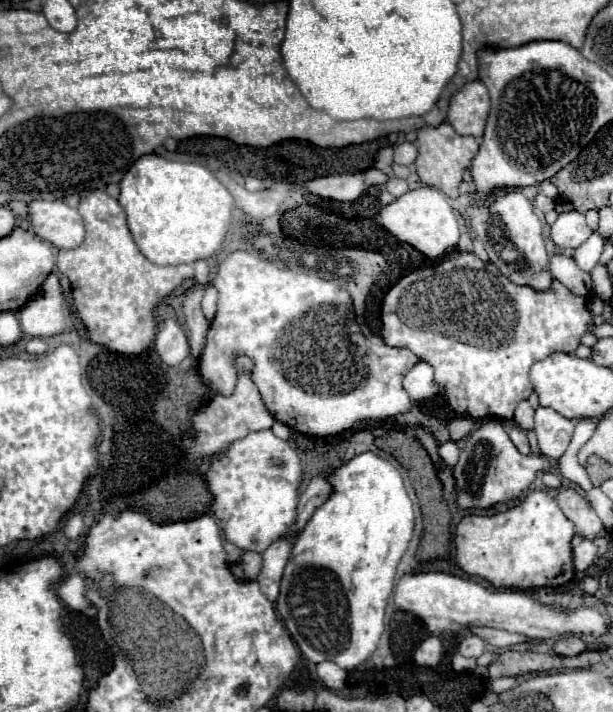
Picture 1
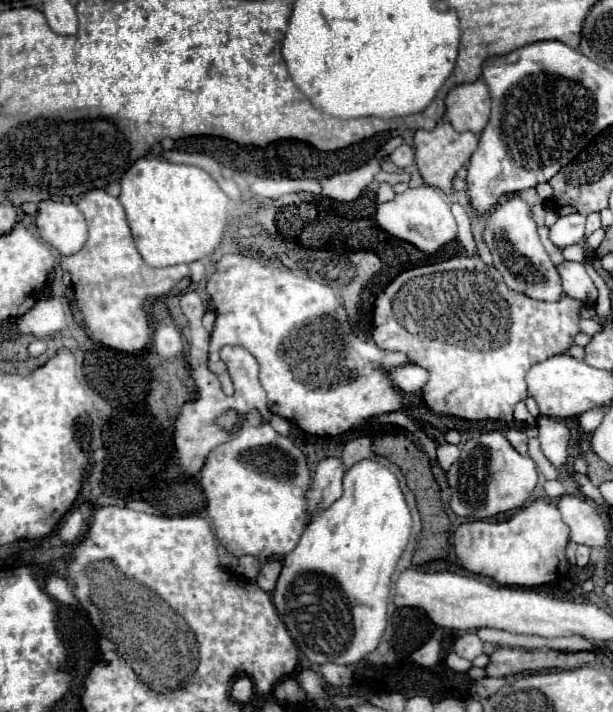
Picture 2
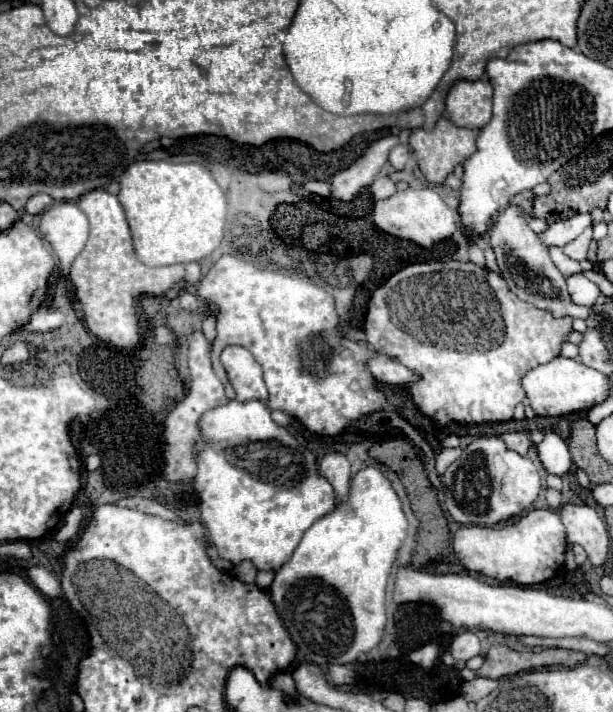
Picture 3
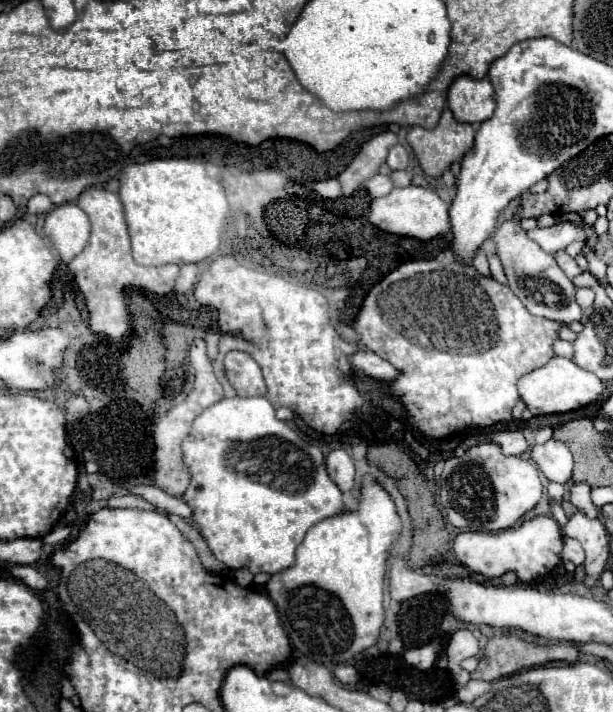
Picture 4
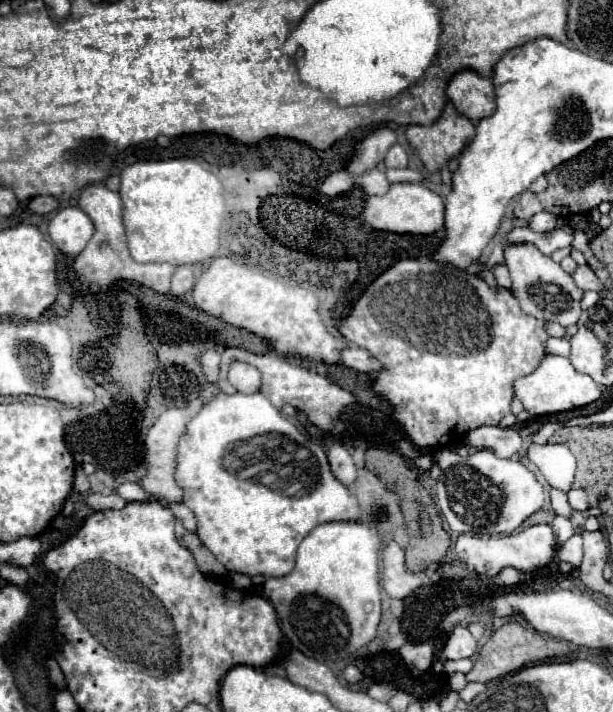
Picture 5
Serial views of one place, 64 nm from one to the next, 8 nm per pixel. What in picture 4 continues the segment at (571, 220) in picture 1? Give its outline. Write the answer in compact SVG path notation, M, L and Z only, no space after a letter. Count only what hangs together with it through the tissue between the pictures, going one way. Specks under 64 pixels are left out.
M590 210L582 216L580 224L574 222L558 222L550 228L536 228L530 230L528 234L532 236L532 240L536 240L546 252L556 252L556 250L564 250L570 242L574 242L584 228L590 228L596 222L596 212Z

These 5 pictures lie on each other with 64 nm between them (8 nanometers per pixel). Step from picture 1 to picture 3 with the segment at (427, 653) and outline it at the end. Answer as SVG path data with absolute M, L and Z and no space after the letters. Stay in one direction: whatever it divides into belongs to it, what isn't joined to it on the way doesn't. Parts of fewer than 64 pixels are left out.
M428 642L426 646L414 650L408 654L408 660L418 664L418 666L429 669L433 667L439 660L439 647L435 643Z

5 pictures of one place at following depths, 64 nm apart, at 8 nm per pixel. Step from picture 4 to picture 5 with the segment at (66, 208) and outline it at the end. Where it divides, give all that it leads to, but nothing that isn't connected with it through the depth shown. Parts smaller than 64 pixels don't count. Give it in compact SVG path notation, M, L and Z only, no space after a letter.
M62 206L48 222L48 236L66 256L78 256L92 238L92 220L78 206Z

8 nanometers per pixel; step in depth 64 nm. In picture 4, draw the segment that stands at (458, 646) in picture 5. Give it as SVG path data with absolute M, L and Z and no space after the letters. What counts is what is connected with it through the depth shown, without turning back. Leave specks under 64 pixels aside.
M460 628L452 634L450 644L446 648L446 656L448 656L448 668L454 674L454 680L458 686L464 686L470 680L470 674L460 668L460 662L466 658L478 656L478 652L480 652L480 646L478 646L478 640L472 634L472 630Z

